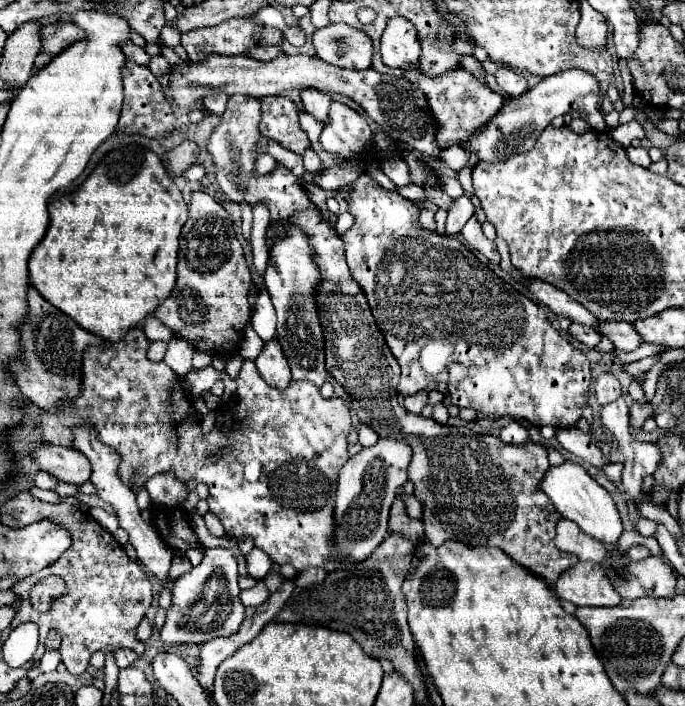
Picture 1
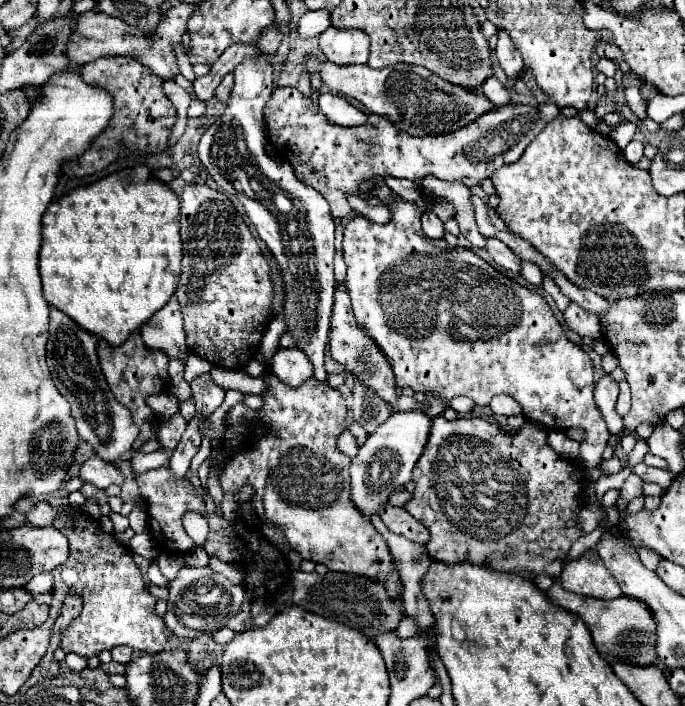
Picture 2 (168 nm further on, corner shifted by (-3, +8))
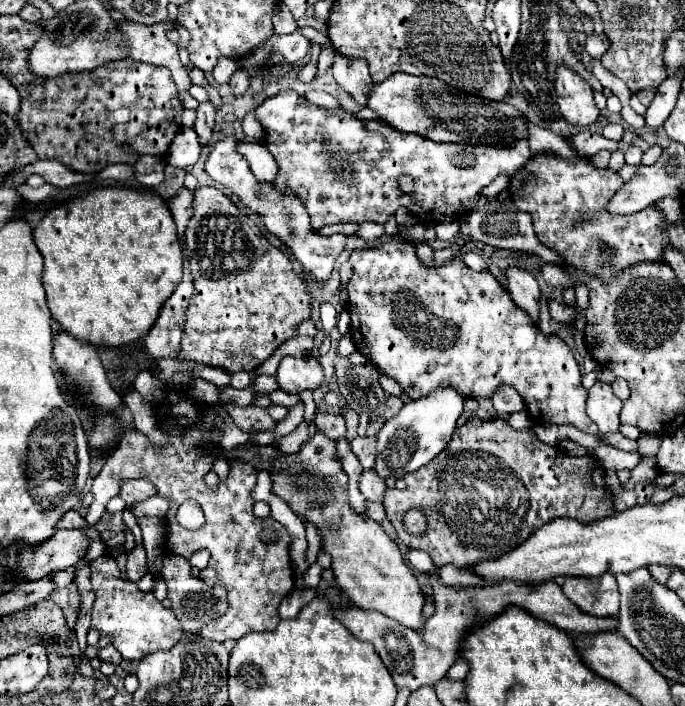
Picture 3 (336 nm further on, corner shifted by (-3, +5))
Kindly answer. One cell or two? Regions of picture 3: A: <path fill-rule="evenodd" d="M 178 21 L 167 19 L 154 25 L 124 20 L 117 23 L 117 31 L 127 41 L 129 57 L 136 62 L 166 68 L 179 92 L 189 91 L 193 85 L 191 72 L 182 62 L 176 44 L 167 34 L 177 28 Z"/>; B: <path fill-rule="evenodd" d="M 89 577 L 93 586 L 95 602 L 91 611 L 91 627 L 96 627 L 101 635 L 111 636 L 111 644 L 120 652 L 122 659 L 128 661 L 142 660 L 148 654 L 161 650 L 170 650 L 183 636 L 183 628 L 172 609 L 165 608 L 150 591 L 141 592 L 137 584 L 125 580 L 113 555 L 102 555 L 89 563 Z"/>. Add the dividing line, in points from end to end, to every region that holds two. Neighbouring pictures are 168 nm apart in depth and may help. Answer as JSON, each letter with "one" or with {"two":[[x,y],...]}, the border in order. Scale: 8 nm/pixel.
{"A":"one","B":"one"}

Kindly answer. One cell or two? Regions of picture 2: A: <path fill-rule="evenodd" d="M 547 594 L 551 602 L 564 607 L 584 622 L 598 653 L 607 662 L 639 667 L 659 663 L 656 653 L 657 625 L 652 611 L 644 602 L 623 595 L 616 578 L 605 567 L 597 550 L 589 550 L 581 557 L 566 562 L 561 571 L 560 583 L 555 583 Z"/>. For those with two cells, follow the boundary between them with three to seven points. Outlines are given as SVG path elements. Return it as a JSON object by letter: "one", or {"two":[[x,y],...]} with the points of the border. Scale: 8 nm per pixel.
{"A":{"two":[[560,583],[569,592],[596,598],[608,599],[622,595]]}}

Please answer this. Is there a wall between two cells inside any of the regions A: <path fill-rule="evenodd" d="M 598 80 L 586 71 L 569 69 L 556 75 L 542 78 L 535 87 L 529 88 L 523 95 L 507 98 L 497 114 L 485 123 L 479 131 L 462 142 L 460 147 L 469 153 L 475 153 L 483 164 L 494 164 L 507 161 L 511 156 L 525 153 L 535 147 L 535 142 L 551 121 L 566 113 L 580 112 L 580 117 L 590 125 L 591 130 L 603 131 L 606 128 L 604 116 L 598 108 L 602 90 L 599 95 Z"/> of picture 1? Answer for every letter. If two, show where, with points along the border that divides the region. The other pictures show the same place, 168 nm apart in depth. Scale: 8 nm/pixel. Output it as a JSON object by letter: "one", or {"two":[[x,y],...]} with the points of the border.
{"A":"one"}

